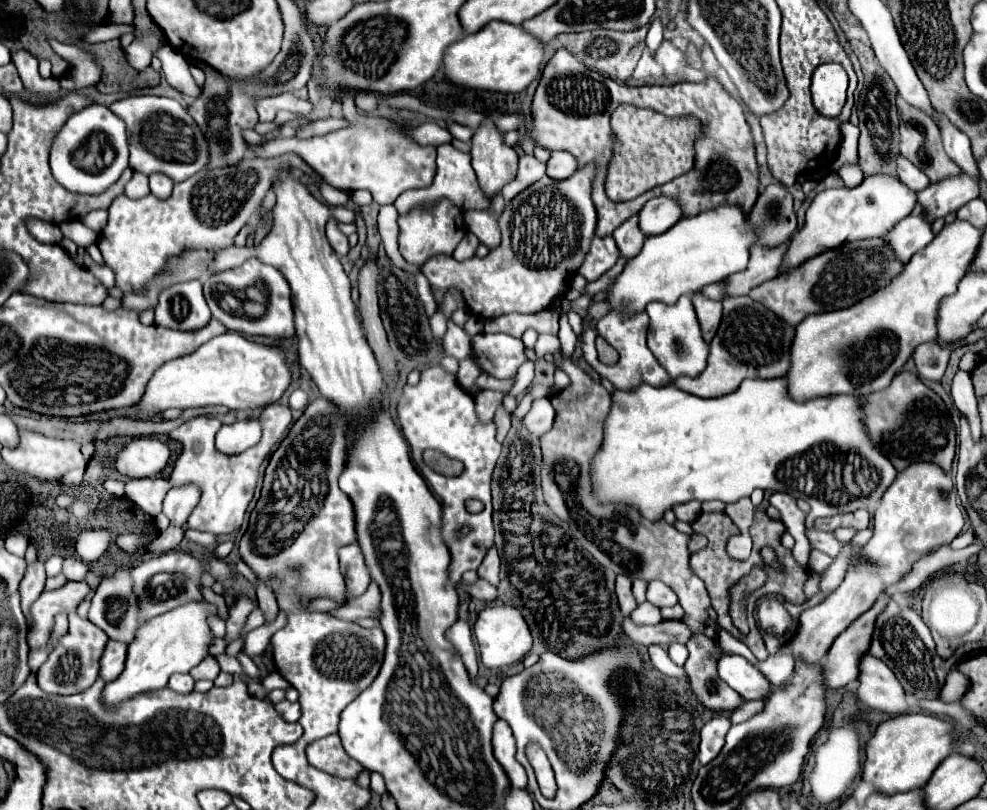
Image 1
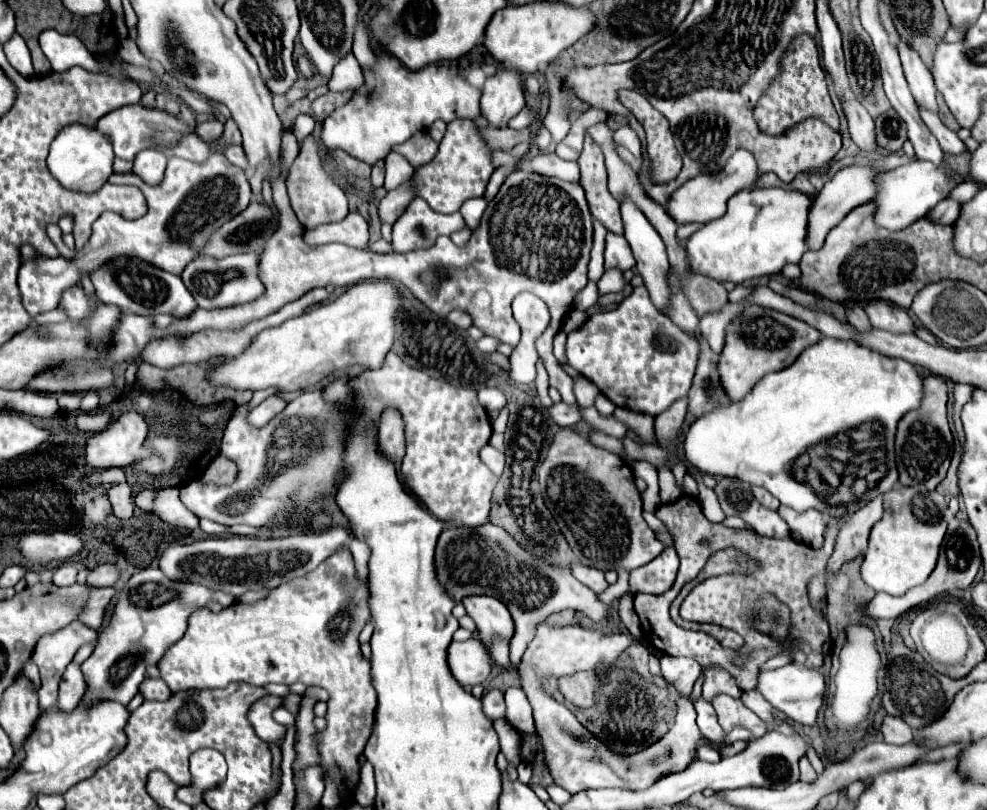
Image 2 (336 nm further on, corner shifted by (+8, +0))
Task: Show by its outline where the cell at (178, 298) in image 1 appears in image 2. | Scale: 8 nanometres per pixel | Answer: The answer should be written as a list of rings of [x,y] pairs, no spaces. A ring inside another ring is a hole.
[[[116,256],[106,264],[98,266],[90,272],[90,280],[96,288],[96,296],[104,304],[114,304],[126,314],[140,314],[140,316],[154,316],[154,314],[172,314],[176,318],[186,318],[192,314],[198,304],[184,286],[182,278],[170,274],[162,268],[156,268],[140,258],[130,256]]]

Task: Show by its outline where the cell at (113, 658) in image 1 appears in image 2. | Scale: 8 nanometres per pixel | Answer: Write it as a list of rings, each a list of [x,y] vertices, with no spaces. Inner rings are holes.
[[[70,664],[60,680],[60,690],[58,690],[58,702],[56,702],[56,710],[60,712],[72,712],[72,708],[76,708],[84,696],[86,690],[86,682],[84,676],[80,672],[78,664]]]

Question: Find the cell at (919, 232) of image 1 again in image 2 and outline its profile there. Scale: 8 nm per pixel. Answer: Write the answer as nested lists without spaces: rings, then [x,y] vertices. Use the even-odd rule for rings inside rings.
[[[946,198],[928,214],[928,218],[936,220],[938,224],[954,224],[960,216],[960,208],[962,208],[960,202],[956,202],[954,198]]]

